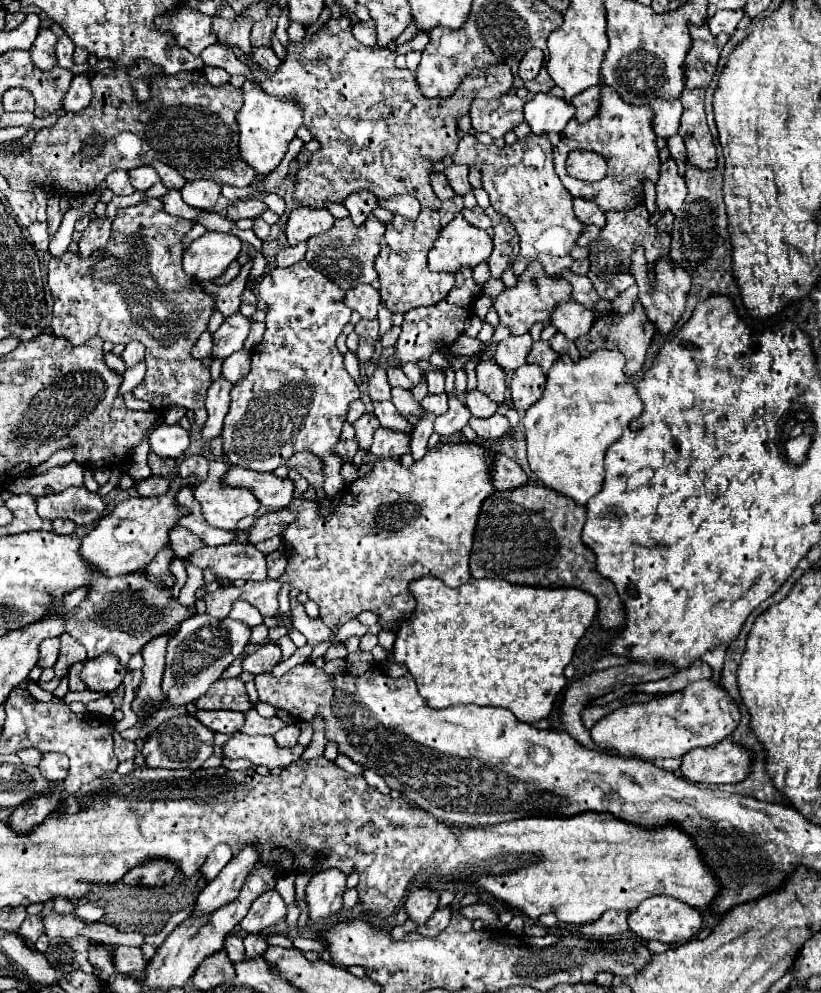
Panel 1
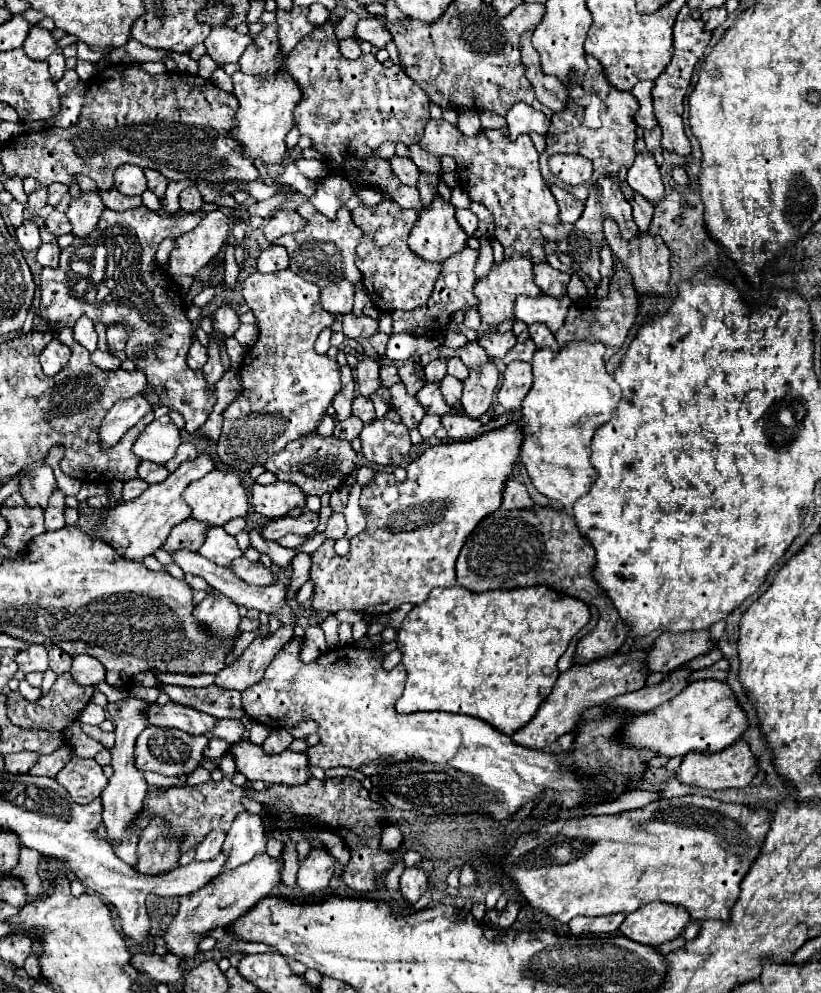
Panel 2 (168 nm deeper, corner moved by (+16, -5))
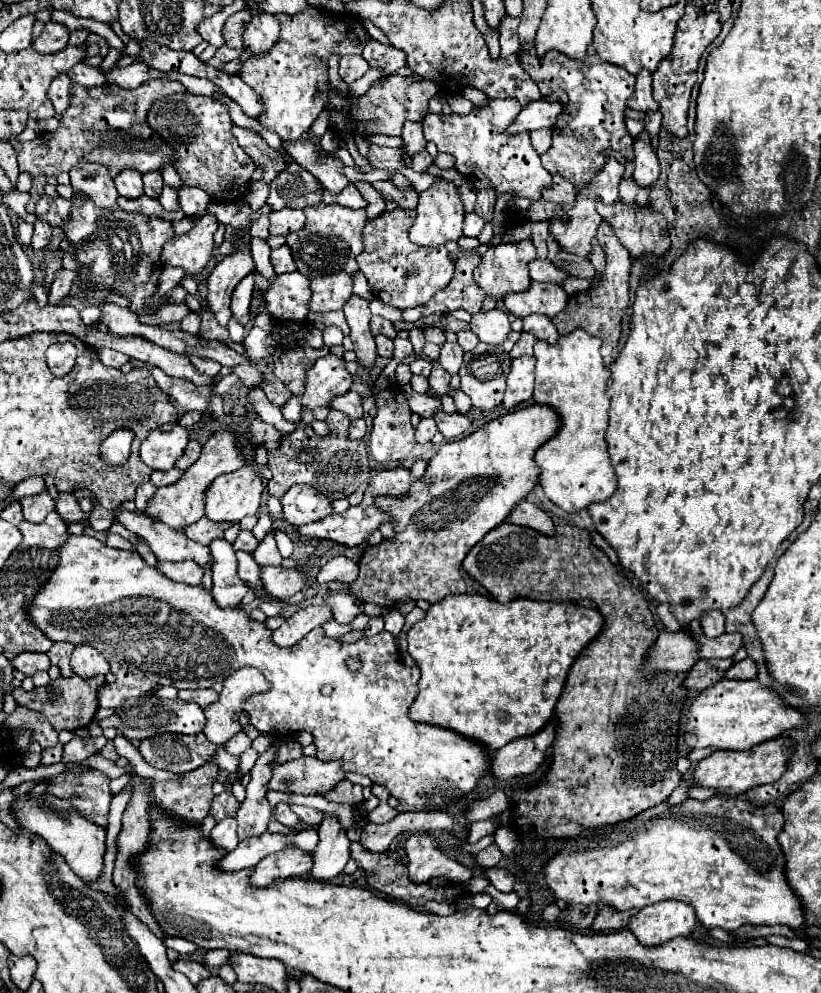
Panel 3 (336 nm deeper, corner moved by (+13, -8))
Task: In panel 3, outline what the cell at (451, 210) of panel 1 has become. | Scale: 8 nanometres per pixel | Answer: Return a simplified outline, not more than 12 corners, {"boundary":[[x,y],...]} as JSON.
{"boundary":[[427,151],[413,155],[411,169],[425,173],[433,163]]}

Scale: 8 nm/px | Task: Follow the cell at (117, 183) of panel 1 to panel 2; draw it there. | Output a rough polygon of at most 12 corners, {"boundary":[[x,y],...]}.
{"boundary":[[116,188],[102,192],[106,208],[132,210],[142,206],[140,196],[124,196]]}

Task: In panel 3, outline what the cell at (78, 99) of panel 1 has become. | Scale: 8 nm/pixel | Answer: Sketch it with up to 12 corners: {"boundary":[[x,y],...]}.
{"boundary":[[77,63],[67,71],[71,83],[97,87],[105,75],[97,67]]}

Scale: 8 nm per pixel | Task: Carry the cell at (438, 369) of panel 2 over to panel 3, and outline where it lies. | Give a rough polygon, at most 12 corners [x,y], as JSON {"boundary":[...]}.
{"boundary":[[457,343],[441,347],[439,365],[455,375],[463,363]]}

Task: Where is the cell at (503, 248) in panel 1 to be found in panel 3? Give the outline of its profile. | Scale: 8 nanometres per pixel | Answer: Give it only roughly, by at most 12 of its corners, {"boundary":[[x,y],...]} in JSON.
{"boundary":[[483,189],[477,193],[477,211],[495,207],[495,191]]}

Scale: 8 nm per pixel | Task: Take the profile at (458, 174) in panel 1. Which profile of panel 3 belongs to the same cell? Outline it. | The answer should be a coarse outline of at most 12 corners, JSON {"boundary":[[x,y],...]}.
{"boundary":[[421,123],[403,127],[403,149],[417,155],[425,149]]}

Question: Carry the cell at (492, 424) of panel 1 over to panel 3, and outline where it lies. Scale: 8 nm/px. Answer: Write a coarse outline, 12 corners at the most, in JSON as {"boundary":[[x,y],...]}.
{"boundary":[[435,413],[445,439],[461,439],[471,421],[465,415]]}

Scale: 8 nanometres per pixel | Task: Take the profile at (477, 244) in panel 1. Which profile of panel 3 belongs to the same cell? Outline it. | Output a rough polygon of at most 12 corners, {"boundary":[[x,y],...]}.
{"boundary":[[449,181],[419,193],[409,241],[463,237],[463,203]]}

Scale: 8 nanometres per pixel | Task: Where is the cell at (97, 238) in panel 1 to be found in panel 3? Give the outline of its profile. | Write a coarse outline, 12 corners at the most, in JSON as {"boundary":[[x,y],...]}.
{"boundary":[[79,163],[69,171],[75,197],[113,207],[117,189],[107,169]]}

